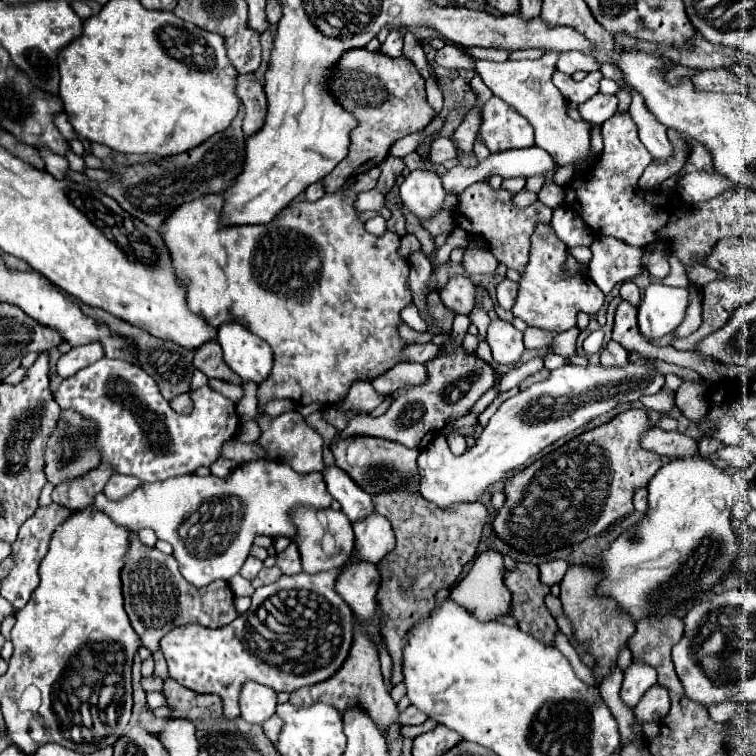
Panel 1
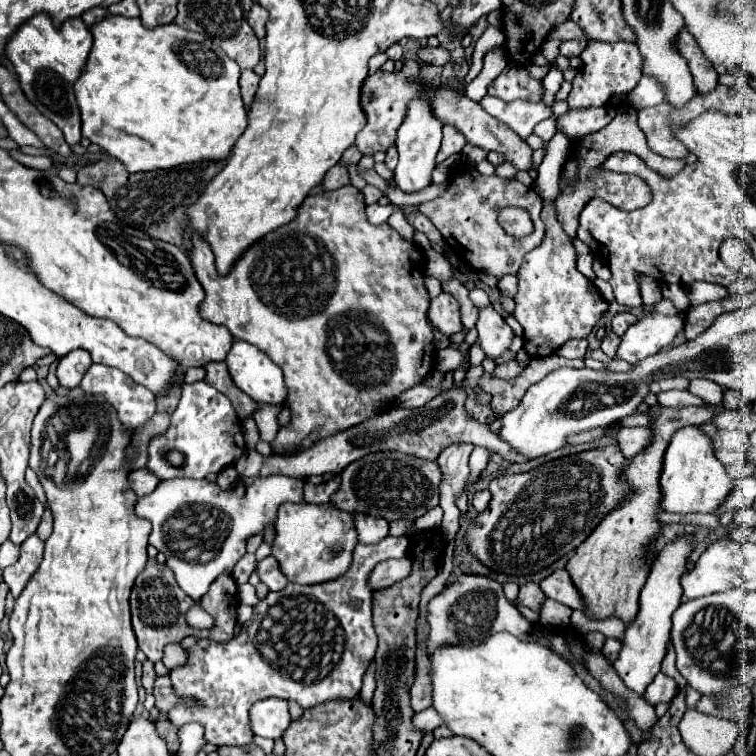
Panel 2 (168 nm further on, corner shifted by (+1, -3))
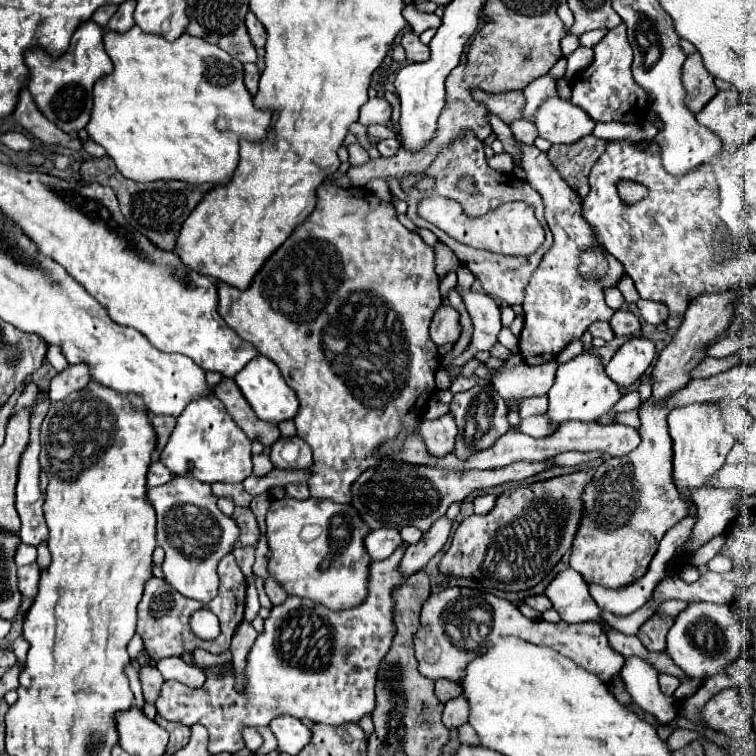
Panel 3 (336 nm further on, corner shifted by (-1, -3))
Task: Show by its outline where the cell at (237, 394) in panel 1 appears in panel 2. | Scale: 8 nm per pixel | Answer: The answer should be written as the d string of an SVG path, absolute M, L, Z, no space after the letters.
M257 403L257 411L253 413L253 419L259 427L259 433L261 433L261 439L263 441L273 441L275 435L277 435L277 429L279 429L279 421L277 421L277 415L281 413L283 405L275 405L275 403Z

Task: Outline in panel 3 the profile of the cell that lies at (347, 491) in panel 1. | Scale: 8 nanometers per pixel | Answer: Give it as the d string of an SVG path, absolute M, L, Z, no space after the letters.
M377 529L371 531L365 539L365 547L373 561L383 561L393 555L393 551L403 543L397 529Z

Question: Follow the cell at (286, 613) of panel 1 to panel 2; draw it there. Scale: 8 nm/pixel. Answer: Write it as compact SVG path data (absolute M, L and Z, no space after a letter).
M383 537L379 543L357 543L349 569L331 581L317 585L287 583L283 591L271 591L253 607L253 617L241 625L239 633L225 643L213 639L185 637L181 647L187 651L187 663L171 669L171 681L179 695L199 699L203 705L177 705L169 711L169 721L175 727L197 721L205 727L205 739L213 745L243 745L253 739L249 727L249 707L257 699L281 697L293 699L303 709L331 699L351 699L361 691L361 679L375 655L377 635L371 623L371 587L367 585L369 571L385 559L405 557L409 553L409 537Z

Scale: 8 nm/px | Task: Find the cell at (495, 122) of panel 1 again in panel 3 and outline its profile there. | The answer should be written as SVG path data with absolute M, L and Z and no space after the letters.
M543 75L543 77L535 79L529 87L523 89L525 99L527 99L525 109L523 109L523 117L525 117L525 119L531 119L531 115L535 115L535 107L539 107L539 103L541 103L543 99L547 99L547 97L551 97L551 95L557 93L557 91L555 91L555 83L557 83L557 81L555 81L551 75Z

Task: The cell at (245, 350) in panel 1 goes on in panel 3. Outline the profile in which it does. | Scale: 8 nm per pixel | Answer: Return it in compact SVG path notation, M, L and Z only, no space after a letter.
M259 355L259 359L253 359L247 369L239 371L239 375L235 375L235 383L239 385L241 393L245 395L247 403L251 405L251 409L263 421L281 423L281 421L293 419L299 411L299 399L297 399L295 391L285 383L285 379L281 377L277 365L271 359L263 357L263 355Z

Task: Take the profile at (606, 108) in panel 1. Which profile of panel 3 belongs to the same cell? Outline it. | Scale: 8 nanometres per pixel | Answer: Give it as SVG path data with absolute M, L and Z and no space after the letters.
M561 97L545 99L539 105L531 123L537 127L539 137L551 143L565 143L565 145L575 143L585 135L591 135L595 127L595 123L581 107Z

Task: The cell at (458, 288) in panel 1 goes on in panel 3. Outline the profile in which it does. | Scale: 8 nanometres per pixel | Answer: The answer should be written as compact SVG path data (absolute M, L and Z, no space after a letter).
M441 305L433 317L429 337L431 341L439 347L445 343L455 343L461 335L461 325L459 325L459 313L451 305Z

